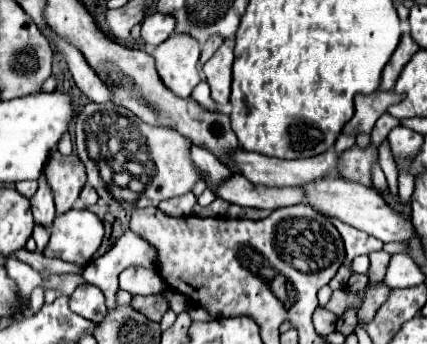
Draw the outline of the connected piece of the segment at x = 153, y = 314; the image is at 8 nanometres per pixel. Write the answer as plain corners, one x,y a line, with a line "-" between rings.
135,295
133,301
131,301
131,307
135,311
143,313
149,321
155,321
155,323
159,323
161,317
163,317
163,313
169,309
165,295
149,295
149,297

